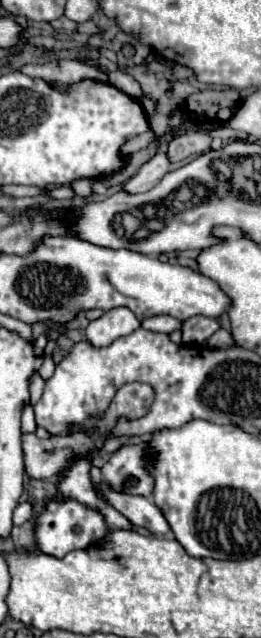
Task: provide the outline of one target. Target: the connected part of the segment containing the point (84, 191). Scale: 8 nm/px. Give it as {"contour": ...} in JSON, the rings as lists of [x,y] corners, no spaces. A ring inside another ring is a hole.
{"contour":[[[78,179],[72,183],[72,189],[84,199],[88,199],[92,195],[92,185],[94,185],[94,179]]]}

